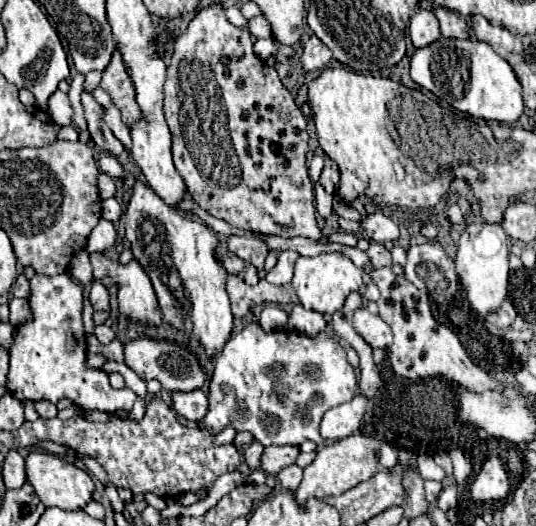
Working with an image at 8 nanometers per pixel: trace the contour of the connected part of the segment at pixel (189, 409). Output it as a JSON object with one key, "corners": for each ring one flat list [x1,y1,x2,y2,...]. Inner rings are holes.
{"corners":[[195,389,189,393,173,393,173,409,181,417,199,423,201,417,205,417,205,413,209,411,207,393,203,393,201,389]]}

